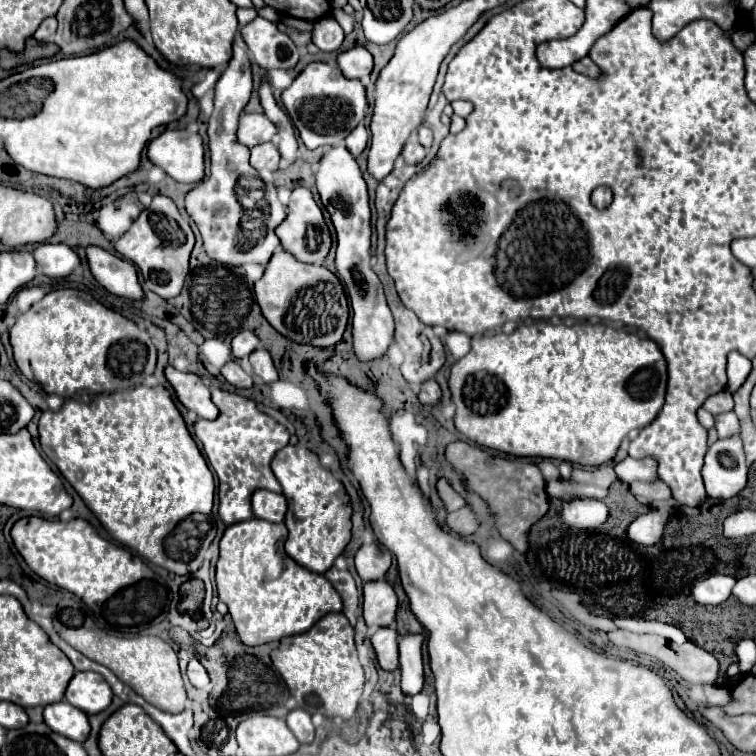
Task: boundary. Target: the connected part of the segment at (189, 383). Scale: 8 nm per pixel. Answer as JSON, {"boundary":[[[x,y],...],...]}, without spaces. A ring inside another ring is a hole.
{"boundary":[[[167,365],[165,367],[165,377],[171,383],[171,387],[177,393],[177,399],[189,409],[195,411],[203,419],[215,419],[217,417],[217,407],[211,401],[209,387],[203,383],[203,379],[195,373],[183,373],[177,371],[175,367]]]}

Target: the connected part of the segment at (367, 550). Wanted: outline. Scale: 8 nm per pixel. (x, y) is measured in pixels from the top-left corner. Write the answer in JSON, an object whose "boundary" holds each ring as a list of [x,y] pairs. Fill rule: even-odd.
{"boundary":[[[361,545],[355,551],[355,569],[363,581],[383,579],[391,565],[391,555],[379,545]]]}

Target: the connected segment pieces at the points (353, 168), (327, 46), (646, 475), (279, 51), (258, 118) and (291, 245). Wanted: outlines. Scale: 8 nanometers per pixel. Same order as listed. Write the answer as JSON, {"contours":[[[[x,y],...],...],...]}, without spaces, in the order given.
{"contours":[[[[333,147],[331,151],[323,153],[315,179],[317,179],[317,191],[321,195],[321,201],[325,209],[329,211],[337,231],[337,257],[335,257],[337,273],[335,275],[345,285],[345,293],[353,307],[353,351],[359,361],[369,363],[369,361],[385,357],[389,345],[393,343],[395,323],[393,323],[391,309],[385,303],[383,285],[369,265],[371,211],[369,211],[367,185],[361,177],[355,157],[347,151],[347,147]]],[[[319,19],[313,27],[313,43],[321,51],[337,51],[343,41],[343,29],[335,19]]],[[[627,457],[615,465],[615,473],[617,473],[619,481],[623,481],[627,485],[631,481],[651,481],[651,477],[659,477],[657,461],[653,457],[643,457],[643,459]]],[[[255,17],[241,27],[241,37],[247,43],[255,63],[263,69],[291,69],[299,59],[299,51],[293,41],[277,29],[269,19]]],[[[247,113],[239,119],[237,139],[239,139],[239,143],[247,145],[249,149],[259,143],[273,141],[275,135],[277,135],[275,125],[263,113]]],[[[297,187],[291,193],[289,213],[287,213],[285,221],[275,229],[275,233],[277,233],[283,249],[287,249],[287,253],[293,253],[293,257],[303,263],[319,263],[321,265],[329,253],[329,247],[331,247],[331,235],[323,221],[323,213],[317,207],[317,203],[313,201],[311,193],[303,187]]]]}

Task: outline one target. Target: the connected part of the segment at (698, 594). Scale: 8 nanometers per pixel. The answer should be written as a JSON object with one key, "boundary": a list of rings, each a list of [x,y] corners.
{"boundary":[[[713,573],[698,579],[697,585],[691,590],[691,595],[699,605],[721,605],[723,601],[729,599],[733,585],[735,585],[735,577]]]}

